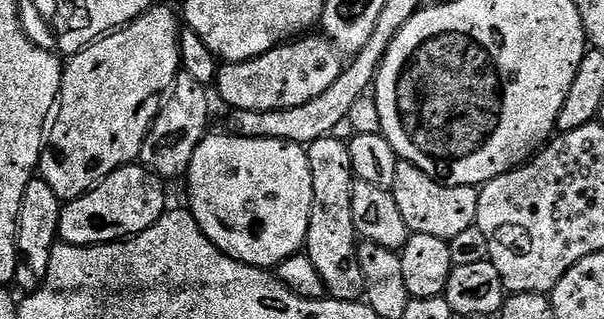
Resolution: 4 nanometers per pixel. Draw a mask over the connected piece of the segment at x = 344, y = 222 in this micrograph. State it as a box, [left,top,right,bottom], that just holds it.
[305,134,365,301]

